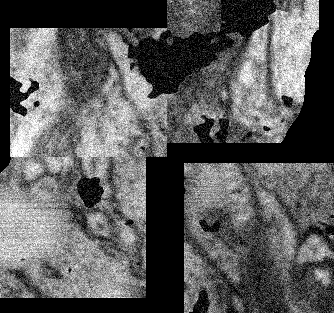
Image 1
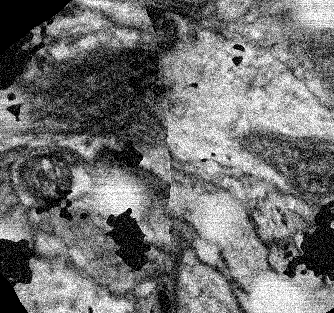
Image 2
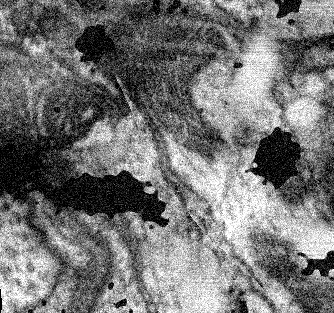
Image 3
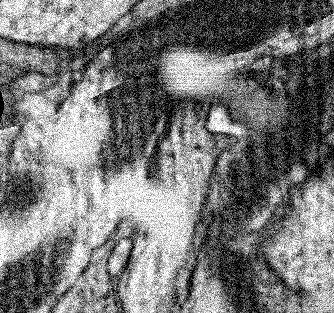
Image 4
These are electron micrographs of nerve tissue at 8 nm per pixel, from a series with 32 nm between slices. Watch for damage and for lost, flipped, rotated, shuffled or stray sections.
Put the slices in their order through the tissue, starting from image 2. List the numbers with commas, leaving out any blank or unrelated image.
2, 4, 3, 1

